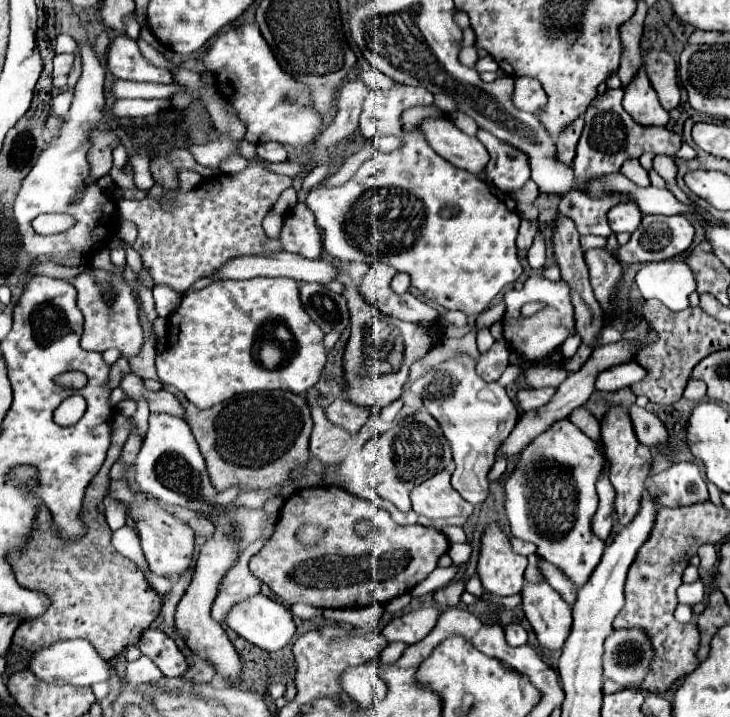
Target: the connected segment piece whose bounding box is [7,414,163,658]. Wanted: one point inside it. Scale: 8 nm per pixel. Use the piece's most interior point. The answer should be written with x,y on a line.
96,594

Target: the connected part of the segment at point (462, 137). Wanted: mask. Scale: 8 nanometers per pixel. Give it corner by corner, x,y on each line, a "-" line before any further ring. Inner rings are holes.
427,118
421,124
421,130
425,132
425,138
431,144
431,148
457,168
467,170
475,176
485,172
489,152
475,136
461,132
451,120

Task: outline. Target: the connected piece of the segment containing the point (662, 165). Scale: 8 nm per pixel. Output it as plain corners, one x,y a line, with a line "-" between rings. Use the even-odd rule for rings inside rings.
665,154
655,156
653,170
655,170
659,176
663,176
663,178
665,178
665,182
669,184
669,190
673,192
673,196
677,196
677,200
691,204
691,200
687,198
687,194
685,194
685,192
681,192
681,188
679,188
679,186
677,186
677,182
675,182
677,166
675,166
675,162
673,162
673,158
671,158
671,156
665,156

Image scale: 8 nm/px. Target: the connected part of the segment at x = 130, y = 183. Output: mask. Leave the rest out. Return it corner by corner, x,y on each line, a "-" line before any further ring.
114,166
111,168
109,175
112,177
116,185
123,189
133,189
134,185
134,174
126,173
121,169
115,168

